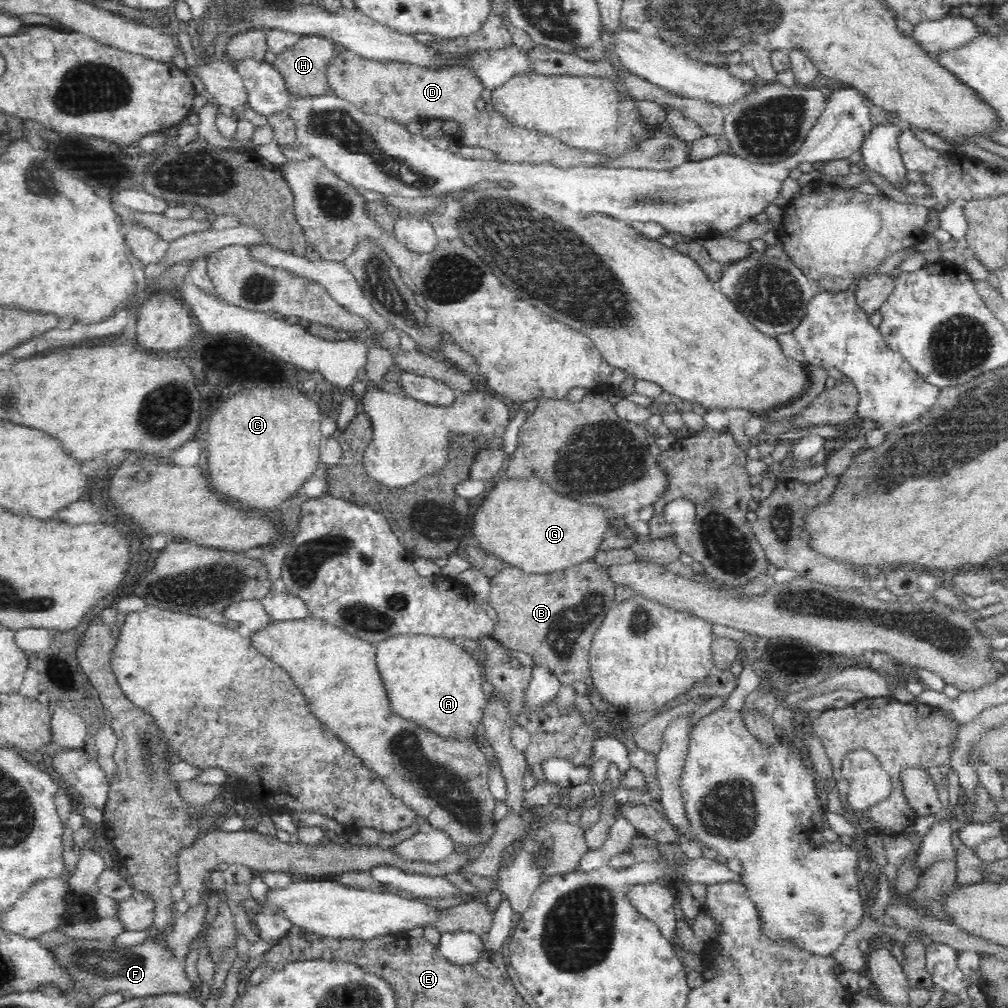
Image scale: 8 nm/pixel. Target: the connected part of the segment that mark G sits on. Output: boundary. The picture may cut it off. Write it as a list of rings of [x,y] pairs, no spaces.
[[[498,478],[496,487],[488,494],[474,514],[472,522],[473,538],[486,555],[495,556],[505,565],[519,568],[530,574],[546,574],[557,570],[566,570],[571,566],[586,562],[594,556],[602,536],[612,527],[612,520],[606,510],[596,504],[576,502],[567,496],[556,494],[548,484],[539,478],[518,478],[510,481]]]

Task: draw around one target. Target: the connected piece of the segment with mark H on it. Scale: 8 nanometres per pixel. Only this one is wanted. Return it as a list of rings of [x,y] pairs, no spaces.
[[[301,35],[298,42],[287,48],[280,56],[276,56],[271,65],[280,73],[291,98],[314,98],[334,94],[326,72],[340,50],[341,48],[330,39],[318,35]]]

